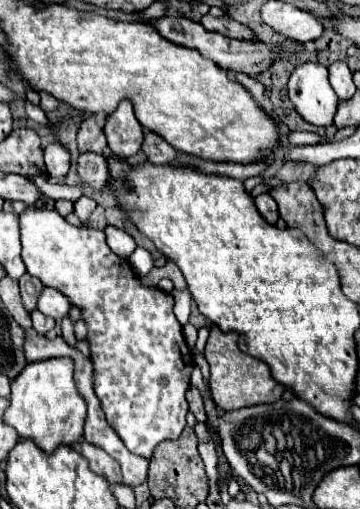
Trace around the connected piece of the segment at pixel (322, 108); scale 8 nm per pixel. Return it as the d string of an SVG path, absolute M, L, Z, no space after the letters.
M318 62L300 64L288 80L288 96L306 122L316 126L332 124L338 96L328 82L326 66Z

